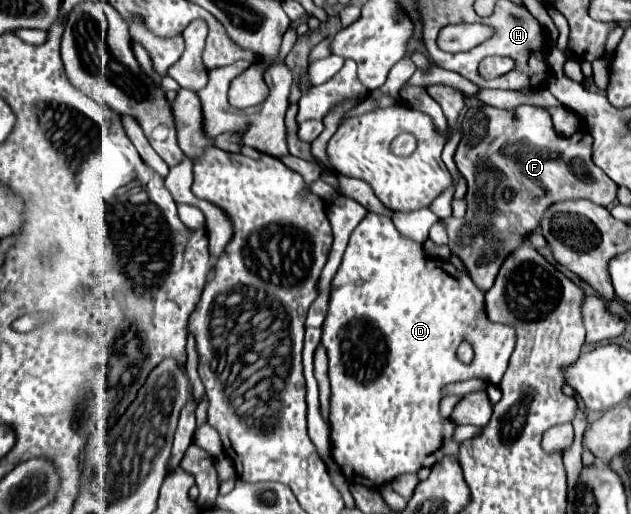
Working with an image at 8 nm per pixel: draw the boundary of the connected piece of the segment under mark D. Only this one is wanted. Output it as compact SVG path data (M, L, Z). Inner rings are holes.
M367 213L361 225L353 231L343 263L331 282L328 312L321 336L321 344L329 355L331 455L337 459L337 465L341 465L349 483L379 487L403 473L431 469L441 459L429 459L429 455L441 451L449 439L451 457L459 461L461 443L453 437L457 423L439 413L443 389L449 383L471 377L481 377L487 383L499 385L515 347L513 329L509 329L509 325L491 323L485 317L485 311L483 315L481 311L483 291L475 287L469 275L449 265L449 261L425 257L423 247L401 237L389 217L385 219L383 215ZM463 339L473 343L471 365L457 359L456 347ZM363 349L367 349L367 359L359 357L359 351Z

